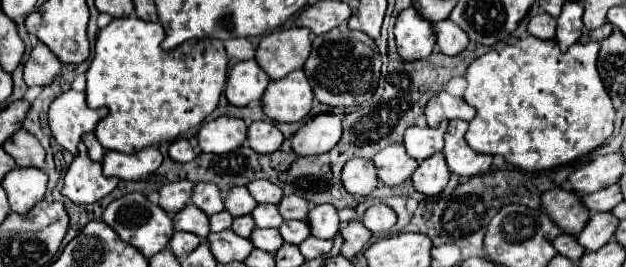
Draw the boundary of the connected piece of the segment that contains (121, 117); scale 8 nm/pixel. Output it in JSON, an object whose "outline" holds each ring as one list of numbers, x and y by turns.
{"outline":[[138,17,114,19,110,25,98,31,94,45,94,59,86,71,88,87,86,101,90,107,108,107,108,117,94,129,98,141,104,149,138,153,146,147,160,145,164,141,174,141,182,137,188,129,200,125,218,105,220,93,226,83,228,55,222,41,218,39,190,39,180,49,164,51,160,47,164,39,164,29,160,23,148,23]]}

